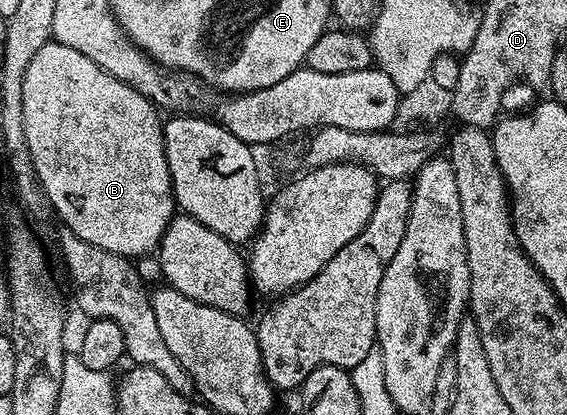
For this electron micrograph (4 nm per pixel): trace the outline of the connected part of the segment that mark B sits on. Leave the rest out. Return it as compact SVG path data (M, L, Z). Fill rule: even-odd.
M51 40L32 56L32 64L28 64L28 72L24 72L24 136L27 154L30 155L30 162L34 166L34 177L44 195L47 203L54 205L54 210L58 213L61 225L67 230L71 230L80 240L88 244L96 244L96 248L104 248L108 252L116 252L122 258L137 260L143 254L154 254L158 245L162 243L164 232L168 224L176 213L176 203L174 200L174 189L172 180L168 172L168 160L166 159L166 149L164 148L163 119L158 119L160 115L159 107L148 101L136 88L116 80L100 64L92 64L88 56L83 56L81 52L76 52L76 48L68 48L64 44Z

